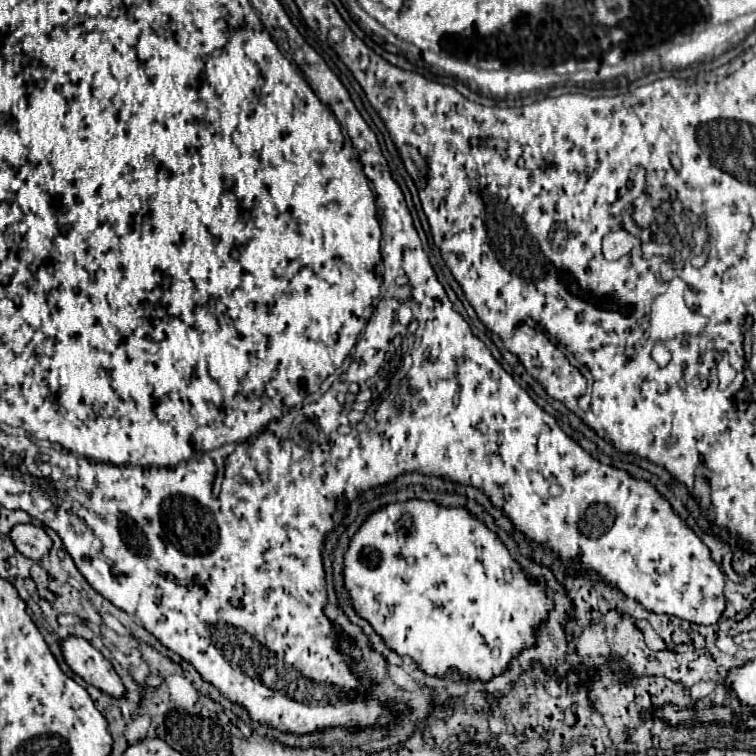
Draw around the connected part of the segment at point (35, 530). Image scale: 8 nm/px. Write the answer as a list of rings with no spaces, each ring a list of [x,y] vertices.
[[[17,524],[13,526],[9,536],[15,548],[31,560],[41,560],[51,548],[51,538],[45,534],[43,528],[33,524]]]

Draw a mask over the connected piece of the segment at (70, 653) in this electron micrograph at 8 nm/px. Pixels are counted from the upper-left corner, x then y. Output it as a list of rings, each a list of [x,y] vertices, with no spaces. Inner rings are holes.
[[[67,636],[61,642],[61,654],[67,662],[67,666],[81,676],[87,684],[93,684],[95,688],[119,698],[125,694],[125,688],[115,674],[109,660],[103,658],[103,654],[93,648],[85,638],[79,636]]]

